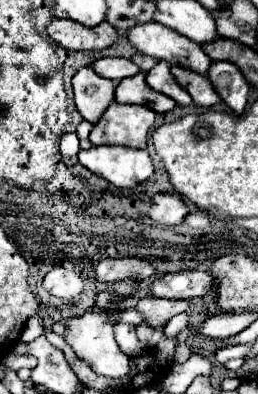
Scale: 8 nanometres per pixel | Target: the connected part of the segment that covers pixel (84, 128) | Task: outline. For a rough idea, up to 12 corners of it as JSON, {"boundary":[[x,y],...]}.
{"boundary":[[87,120],[77,126],[77,136],[81,140],[81,148],[93,146],[89,142],[89,132],[93,124]]}

